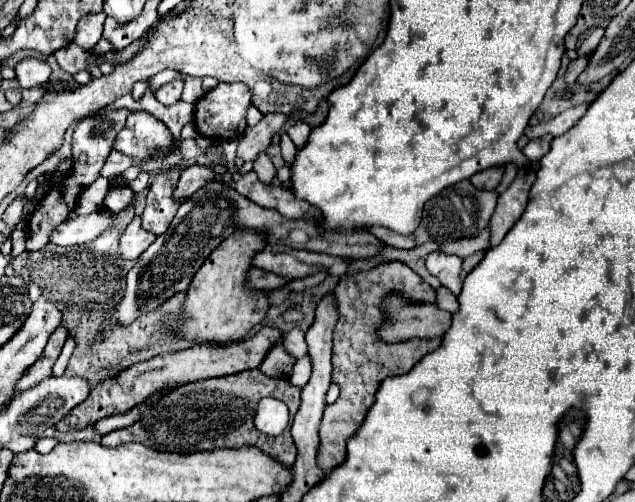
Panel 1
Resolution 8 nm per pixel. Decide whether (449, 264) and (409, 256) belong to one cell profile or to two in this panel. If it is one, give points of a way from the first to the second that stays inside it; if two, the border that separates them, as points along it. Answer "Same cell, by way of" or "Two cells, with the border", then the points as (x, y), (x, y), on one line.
Two cells, with the border (439, 252), (430, 253), (426, 257), (425, 266), (426, 269), (432, 275), (435, 275), (440, 280), (441, 285)

